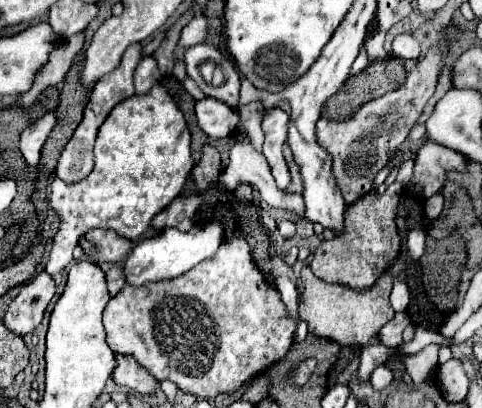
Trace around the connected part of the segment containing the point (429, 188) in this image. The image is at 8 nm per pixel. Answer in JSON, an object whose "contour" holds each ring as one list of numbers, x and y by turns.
{"contour":[[427,142,419,148,417,160,415,160,415,174,411,178,411,188,409,192,429,198,435,192,441,192,445,180,447,180,447,170,463,170,463,160,465,156,439,146,435,142]]}

